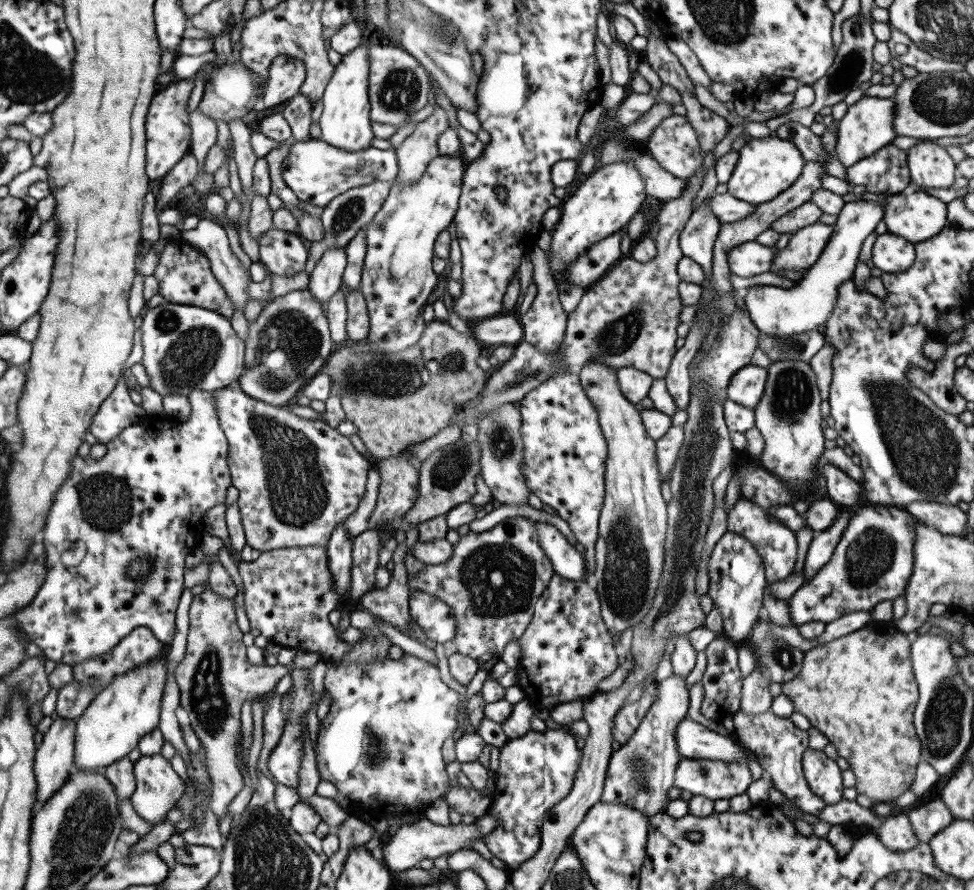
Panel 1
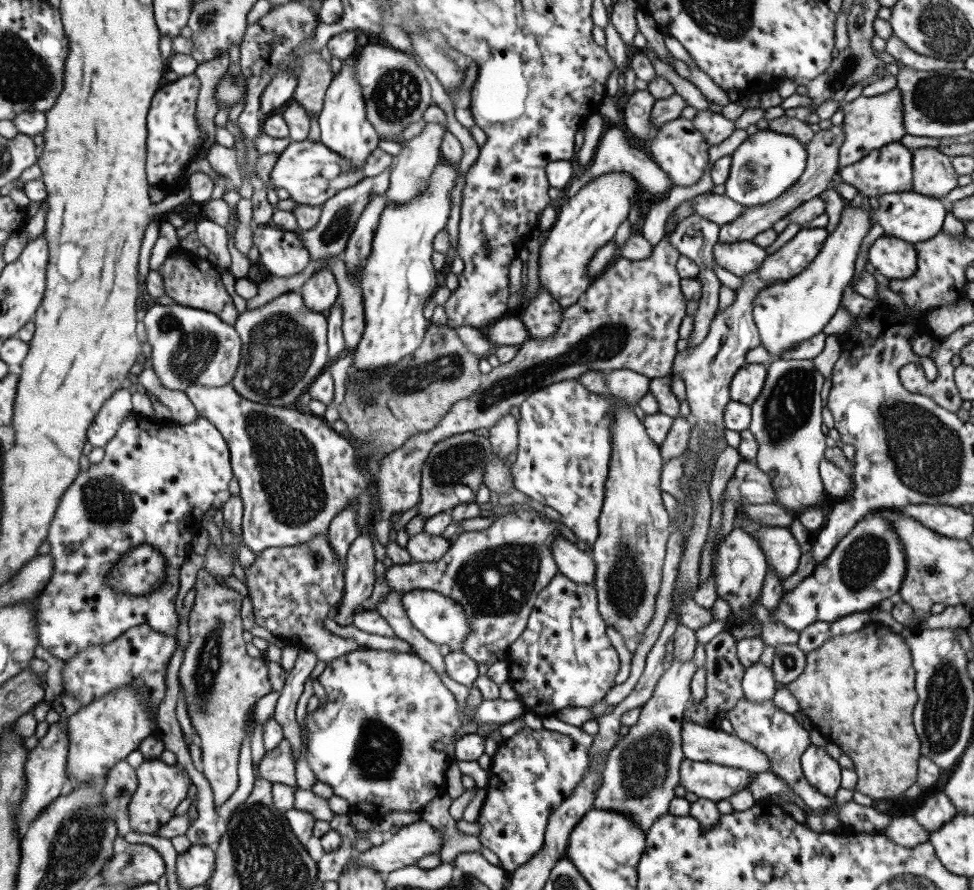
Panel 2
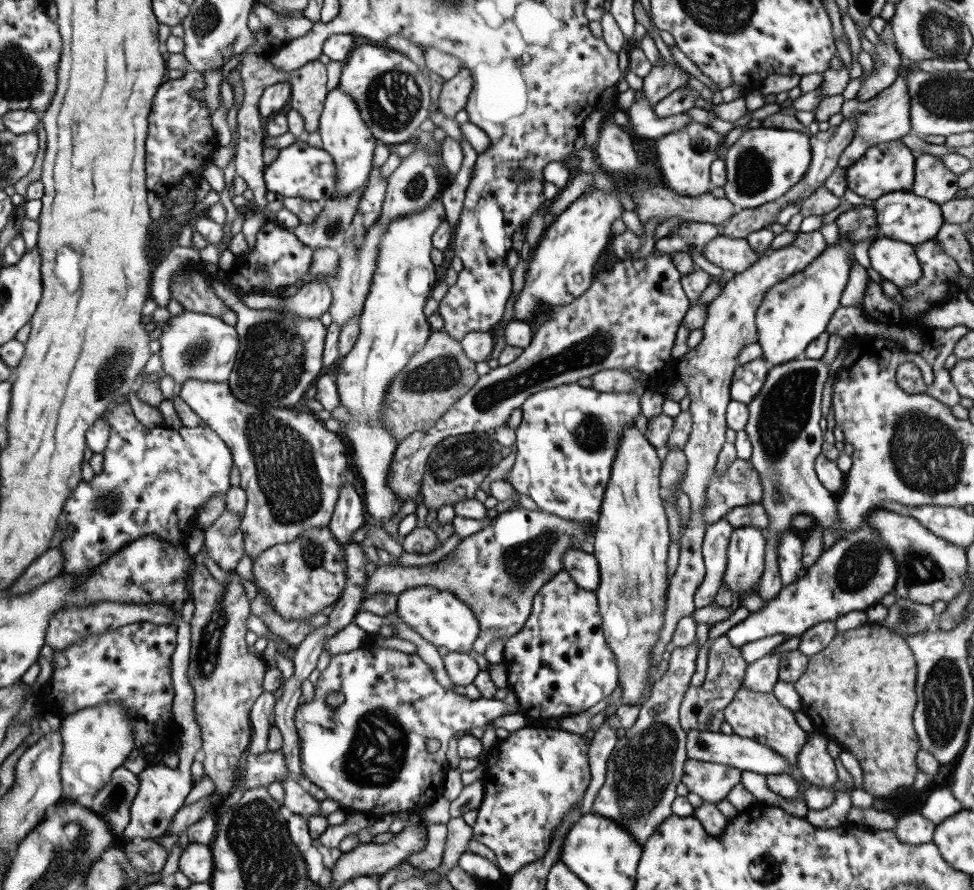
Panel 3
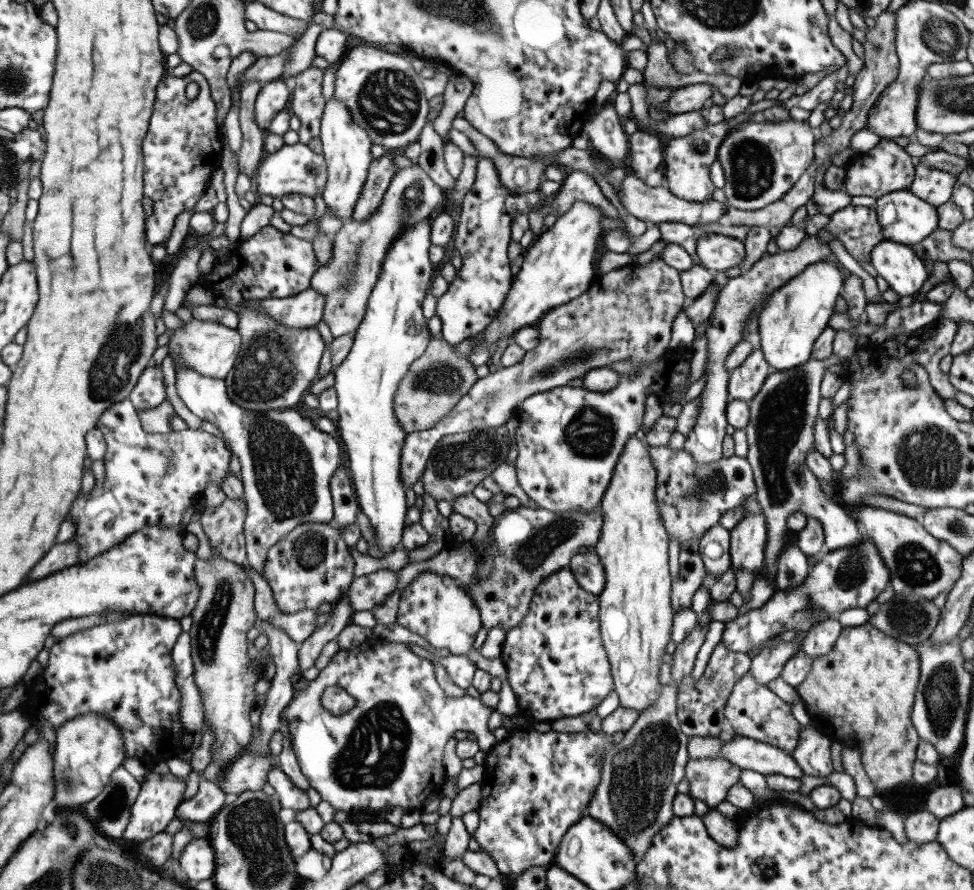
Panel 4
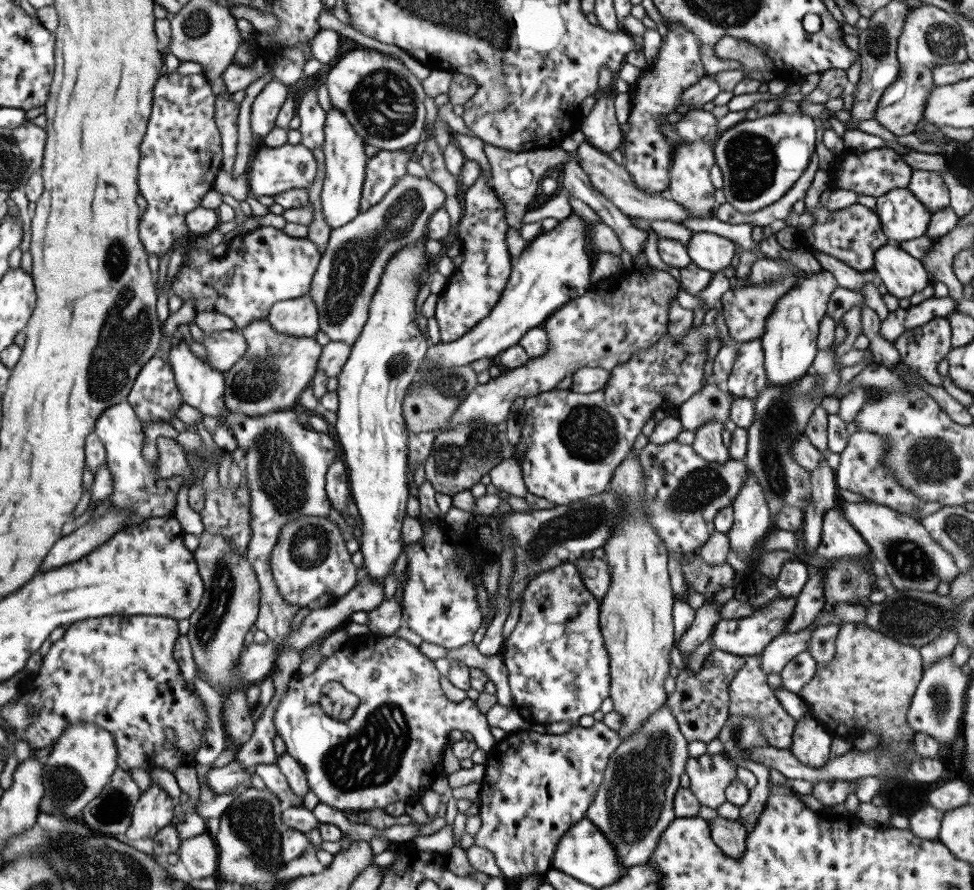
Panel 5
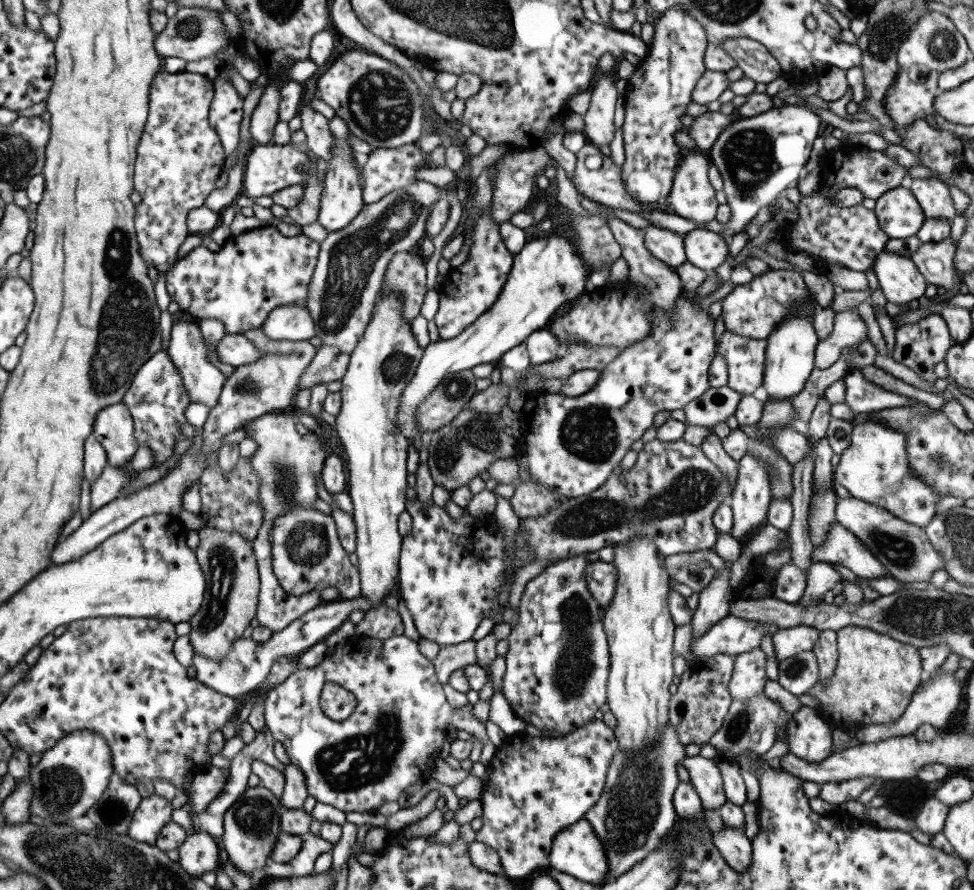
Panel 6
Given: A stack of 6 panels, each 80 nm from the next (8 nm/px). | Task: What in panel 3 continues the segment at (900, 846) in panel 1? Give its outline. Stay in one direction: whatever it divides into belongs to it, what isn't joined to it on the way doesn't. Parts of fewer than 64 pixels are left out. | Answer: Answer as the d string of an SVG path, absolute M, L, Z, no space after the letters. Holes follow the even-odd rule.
M907 814L897 819L892 832L902 843L918 845L931 842L934 830L935 824L921 817L921 814Z

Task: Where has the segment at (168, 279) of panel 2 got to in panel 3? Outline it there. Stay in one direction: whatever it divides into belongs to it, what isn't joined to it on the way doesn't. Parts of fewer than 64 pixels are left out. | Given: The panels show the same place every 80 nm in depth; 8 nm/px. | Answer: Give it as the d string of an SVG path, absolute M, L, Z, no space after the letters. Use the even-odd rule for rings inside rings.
M202 262L181 264L169 279L170 298L179 302L185 311L209 314L228 326L235 326L235 311L213 292L212 275L212 270Z

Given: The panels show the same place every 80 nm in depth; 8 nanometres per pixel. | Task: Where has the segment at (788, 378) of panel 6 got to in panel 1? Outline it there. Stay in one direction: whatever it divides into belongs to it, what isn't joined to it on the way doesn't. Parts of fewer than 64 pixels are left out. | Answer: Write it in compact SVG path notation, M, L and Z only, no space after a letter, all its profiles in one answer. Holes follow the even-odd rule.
M882 193L881 202L862 201L857 199L854 202L847 202L837 214L837 220L832 225L833 231L829 236L829 241L825 244L821 255L813 263L813 267L805 270L805 275L800 280L793 281L793 287L785 289L774 285L754 285L749 286L744 297L746 313L751 323L757 328L759 335L771 336L771 338L785 338L793 334L803 334L809 330L820 330L827 320L827 316L832 312L836 298L838 297L838 288L845 281L852 278L855 270L855 264L858 262L860 246L865 238L874 232L875 226L883 219L883 200L885 193Z

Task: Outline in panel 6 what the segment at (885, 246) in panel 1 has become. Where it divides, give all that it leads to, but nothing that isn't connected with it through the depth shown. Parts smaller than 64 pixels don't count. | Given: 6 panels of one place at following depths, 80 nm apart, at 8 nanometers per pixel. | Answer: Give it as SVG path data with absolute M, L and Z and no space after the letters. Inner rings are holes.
M881 252L874 259L873 273L886 301L900 306L924 294L926 282L910 258Z

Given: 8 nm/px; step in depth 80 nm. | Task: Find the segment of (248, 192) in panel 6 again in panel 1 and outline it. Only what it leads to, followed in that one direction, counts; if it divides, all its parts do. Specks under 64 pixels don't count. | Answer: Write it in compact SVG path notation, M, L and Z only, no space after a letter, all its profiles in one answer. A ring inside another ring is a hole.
M312 138L296 141L281 166L285 185L293 191L297 200L324 208L335 196L351 188L371 184L374 180L393 182L398 171L393 148L381 150L367 147L365 150L349 152Z

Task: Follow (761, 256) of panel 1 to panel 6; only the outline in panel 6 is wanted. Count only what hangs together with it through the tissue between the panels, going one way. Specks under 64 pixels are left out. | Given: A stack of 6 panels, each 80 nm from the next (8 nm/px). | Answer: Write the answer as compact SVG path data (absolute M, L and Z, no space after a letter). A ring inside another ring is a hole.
M693 229L682 236L682 242L686 262L705 273L715 271L727 259L728 244L709 230Z

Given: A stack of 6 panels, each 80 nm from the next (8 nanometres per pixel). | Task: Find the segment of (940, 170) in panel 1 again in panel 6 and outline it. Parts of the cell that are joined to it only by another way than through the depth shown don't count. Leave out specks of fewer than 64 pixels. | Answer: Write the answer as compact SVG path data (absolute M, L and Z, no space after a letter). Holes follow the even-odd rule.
M912 178L905 185L911 191L924 219L939 218L947 220L951 225L956 211L949 196L946 184L937 178Z

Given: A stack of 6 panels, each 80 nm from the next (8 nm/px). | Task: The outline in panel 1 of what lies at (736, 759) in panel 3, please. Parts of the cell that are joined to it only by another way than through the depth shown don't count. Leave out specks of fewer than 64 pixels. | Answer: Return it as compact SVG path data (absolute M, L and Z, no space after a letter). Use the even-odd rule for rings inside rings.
M687 718L677 723L675 745L683 758L743 761L745 764L754 760L749 752L743 753L744 748L736 740L713 733Z

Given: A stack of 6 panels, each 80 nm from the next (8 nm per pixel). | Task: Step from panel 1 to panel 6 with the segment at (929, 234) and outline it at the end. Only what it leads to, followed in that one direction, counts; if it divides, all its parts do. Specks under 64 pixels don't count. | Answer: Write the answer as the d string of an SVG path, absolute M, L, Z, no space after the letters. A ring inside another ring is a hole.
M905 184L879 196L872 212L880 230L889 239L915 236L925 220L921 208Z

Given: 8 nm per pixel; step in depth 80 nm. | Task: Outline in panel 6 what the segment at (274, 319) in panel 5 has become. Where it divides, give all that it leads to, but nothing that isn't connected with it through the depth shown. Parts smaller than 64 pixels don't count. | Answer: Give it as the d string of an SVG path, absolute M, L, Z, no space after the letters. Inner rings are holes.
M284 304L273 308L259 328L269 340L297 342L313 337L313 319L309 309L301 305Z

